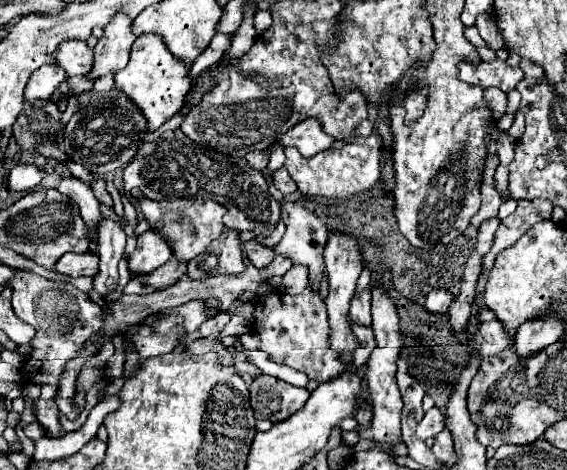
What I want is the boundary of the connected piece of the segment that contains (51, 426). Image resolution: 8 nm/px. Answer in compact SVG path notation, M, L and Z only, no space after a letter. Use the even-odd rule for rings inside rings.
M56 397L44 401L44 399L36 399L36 419L38 423L44 427L44 431L52 437L62 437L66 435L64 427L60 425L60 411L56 405Z

